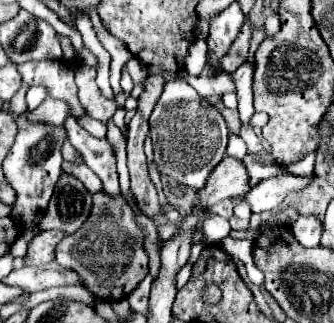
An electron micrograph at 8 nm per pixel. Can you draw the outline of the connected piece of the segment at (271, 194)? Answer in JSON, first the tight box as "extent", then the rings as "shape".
{"extent":[232,175,310,213],"shape":[[[278,175],[278,177],[262,179],[256,187],[250,189],[248,195],[232,197],[232,203],[238,205],[240,201],[248,201],[252,213],[272,211],[282,205],[284,197],[290,191],[300,191],[308,183],[310,183],[310,177],[296,177],[296,175]]]}

